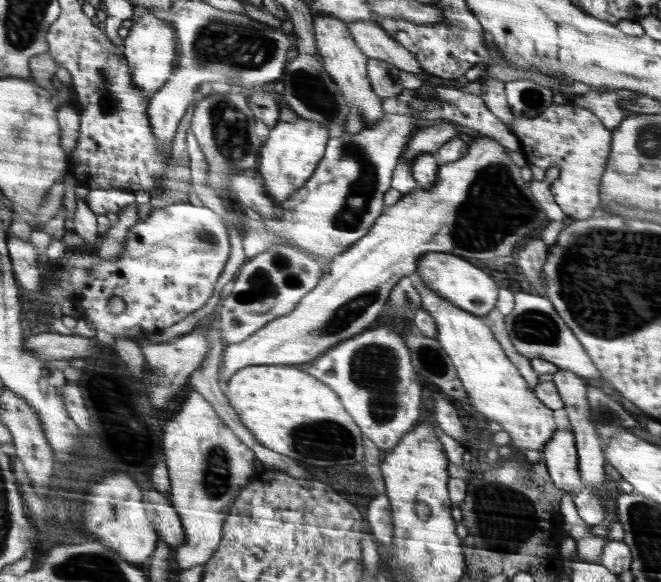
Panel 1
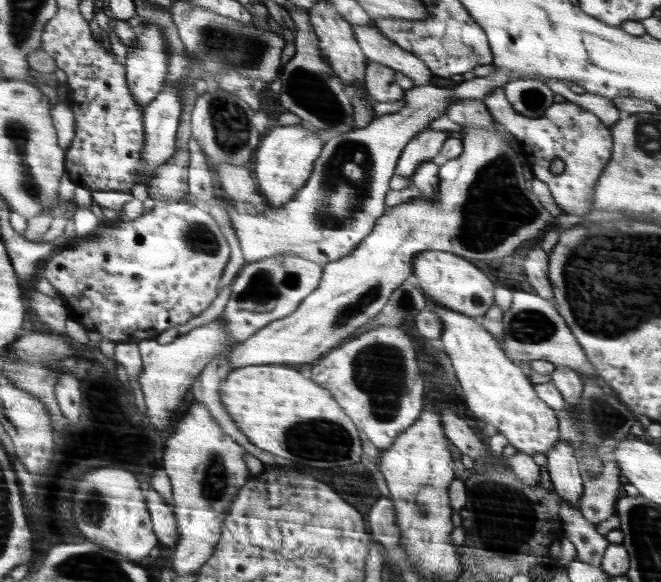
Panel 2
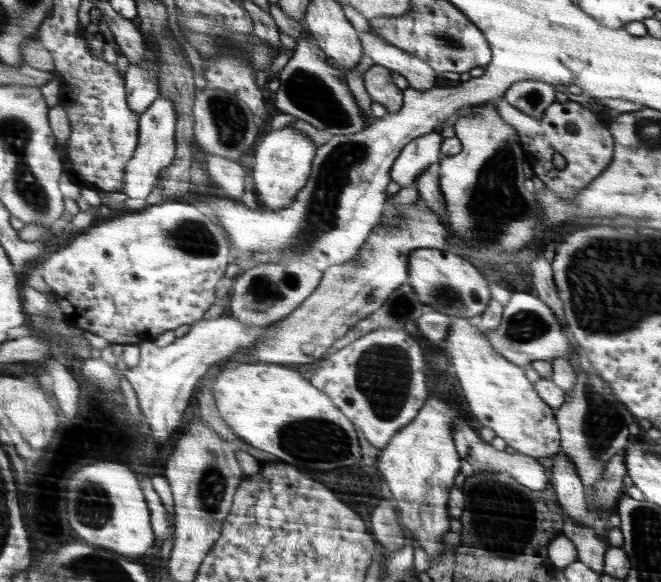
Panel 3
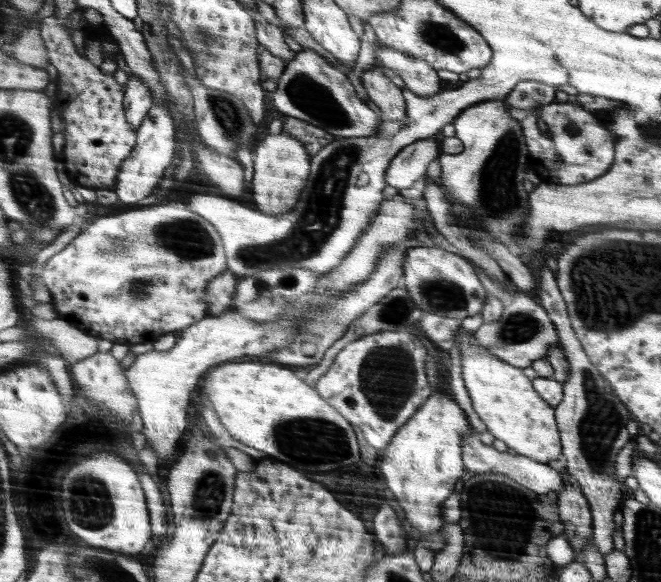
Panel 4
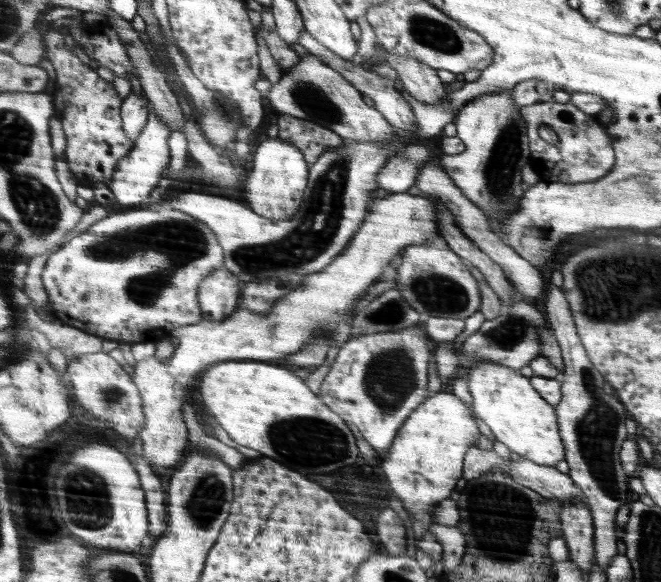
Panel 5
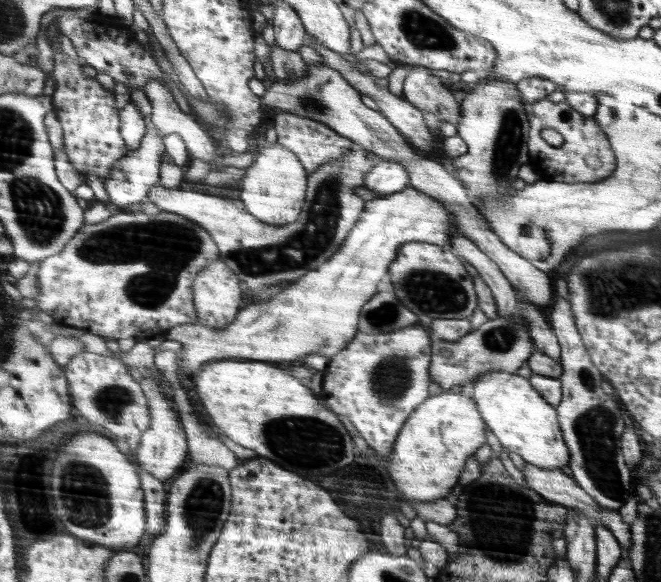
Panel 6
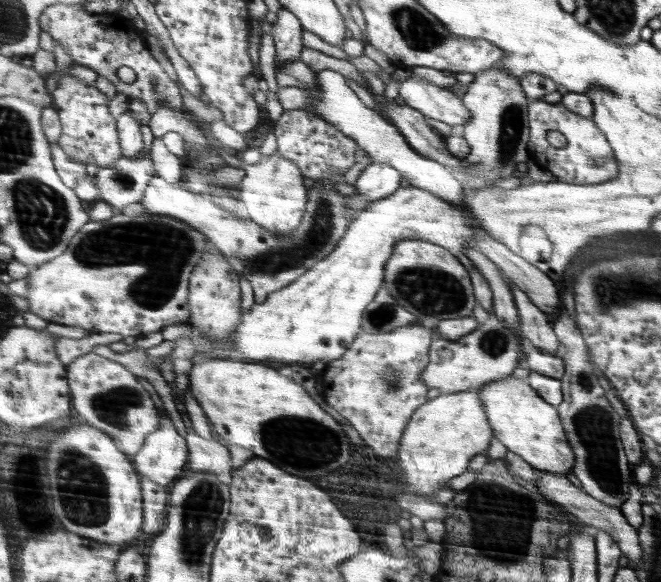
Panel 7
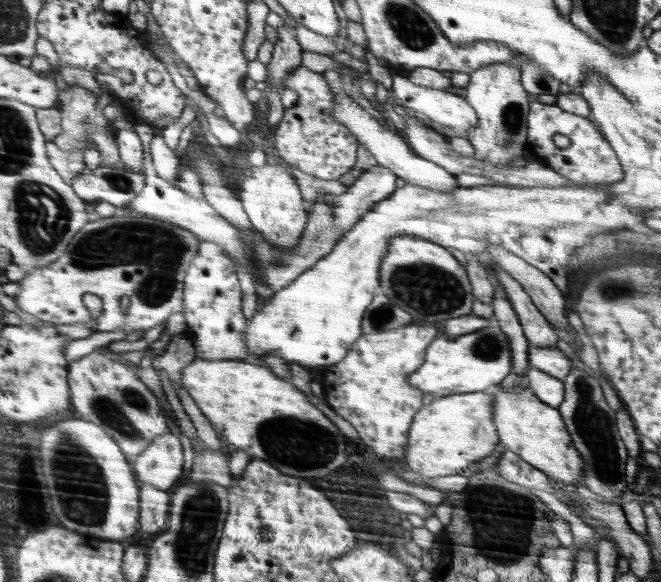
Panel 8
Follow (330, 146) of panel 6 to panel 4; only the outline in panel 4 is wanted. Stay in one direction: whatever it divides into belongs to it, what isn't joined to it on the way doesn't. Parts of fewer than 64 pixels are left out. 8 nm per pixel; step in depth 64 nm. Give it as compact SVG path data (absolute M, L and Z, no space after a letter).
M285 118L285 130L283 134L291 134L295 138L299 138L307 150L311 150L313 158L327 146L331 146L331 142L335 140L335 136L331 136L329 132L305 122L305 120L295 120L295 118Z

